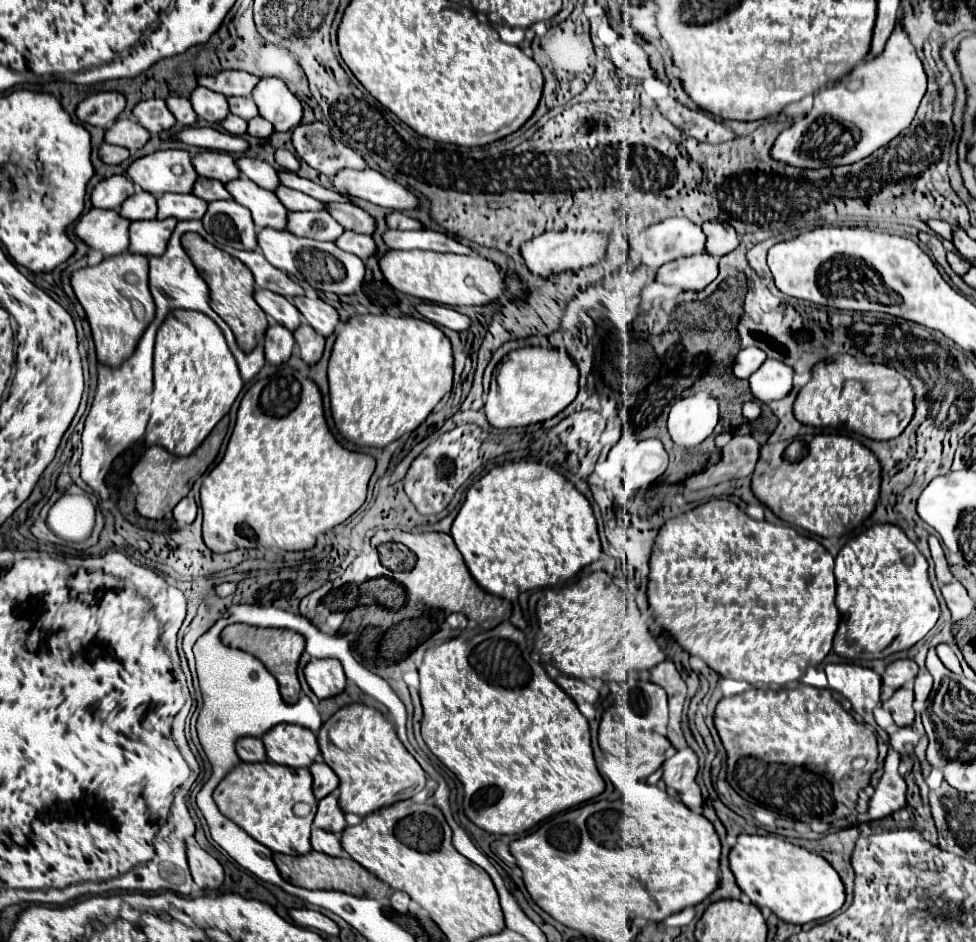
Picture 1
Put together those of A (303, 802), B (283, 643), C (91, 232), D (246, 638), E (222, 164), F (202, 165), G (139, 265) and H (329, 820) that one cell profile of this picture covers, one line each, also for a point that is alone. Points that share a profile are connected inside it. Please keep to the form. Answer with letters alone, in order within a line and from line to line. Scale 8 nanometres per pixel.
A
B D
C
E F
G
H

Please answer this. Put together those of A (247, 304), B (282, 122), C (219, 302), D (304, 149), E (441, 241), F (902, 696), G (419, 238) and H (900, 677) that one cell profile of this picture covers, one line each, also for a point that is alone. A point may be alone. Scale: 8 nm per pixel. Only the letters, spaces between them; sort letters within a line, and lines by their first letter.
A C
B
D
E G
F
H

